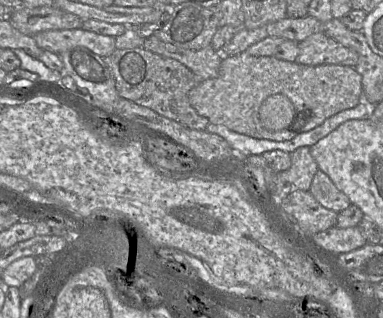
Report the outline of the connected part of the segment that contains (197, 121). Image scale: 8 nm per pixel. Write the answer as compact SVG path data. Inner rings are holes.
M142 47L115 49L111 55L102 58L112 70L116 91L120 97L150 108L191 129L206 130L210 121L199 115L188 100L189 91L201 79L188 67L175 59L155 54Z

